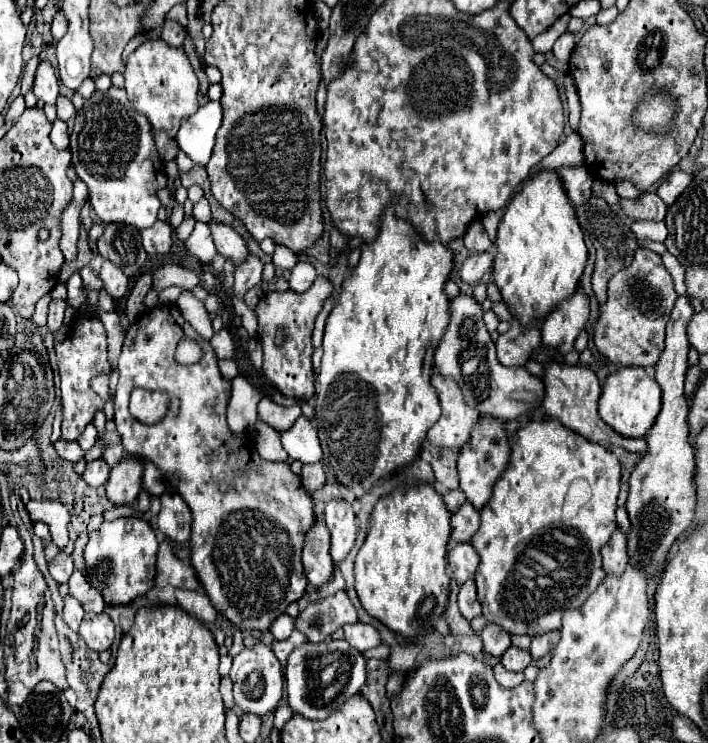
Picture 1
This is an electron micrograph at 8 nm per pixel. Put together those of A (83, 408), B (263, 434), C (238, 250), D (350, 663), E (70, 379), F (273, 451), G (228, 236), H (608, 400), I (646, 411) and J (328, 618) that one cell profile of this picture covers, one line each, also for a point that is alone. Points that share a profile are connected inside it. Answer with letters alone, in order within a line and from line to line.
A E
B F
C G
D
H I
J

